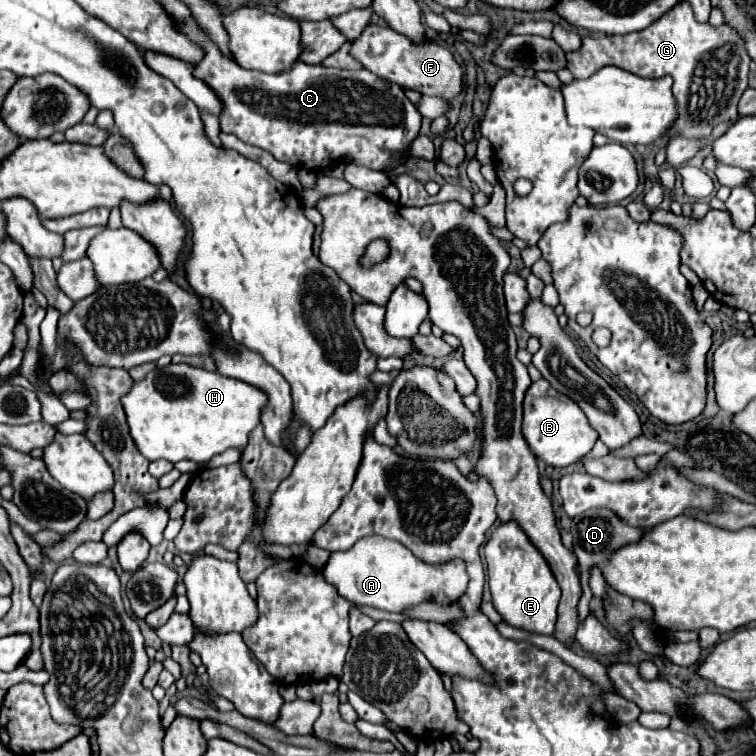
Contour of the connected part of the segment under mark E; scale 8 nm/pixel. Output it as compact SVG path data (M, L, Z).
M506 522L498 526L484 546L484 556L488 562L488 584L492 592L492 602L502 620L514 628L550 636L556 624L560 586L554 580L548 562L532 546L522 528L518 528L516 522Z

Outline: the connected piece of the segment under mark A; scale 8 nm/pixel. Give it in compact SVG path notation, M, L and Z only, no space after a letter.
M382 536L360 538L350 550L332 552L322 576L338 588L338 594L350 604L372 606L386 612L402 612L404 608L426 602L436 594L458 600L468 584L466 566L462 560L448 562L444 566L428 566L400 542L386 540Z

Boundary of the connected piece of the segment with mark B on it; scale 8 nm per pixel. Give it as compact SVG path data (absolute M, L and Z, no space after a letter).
M544 378L532 382L532 386L524 396L522 434L530 450L536 454L536 458L554 468L566 468L582 460L582 456L586 456L592 450L594 442L598 440L596 430L588 424L588 418L582 414L582 410L572 398L566 398L564 394L556 394L556 396L546 394Z

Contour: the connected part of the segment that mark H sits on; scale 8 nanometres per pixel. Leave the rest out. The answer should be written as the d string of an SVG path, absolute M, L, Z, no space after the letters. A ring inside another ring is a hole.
M174 362L152 370L122 396L130 434L144 458L164 458L170 462L194 460L198 464L208 462L228 448L244 450L248 434L260 424L264 402L264 392L246 382Z

